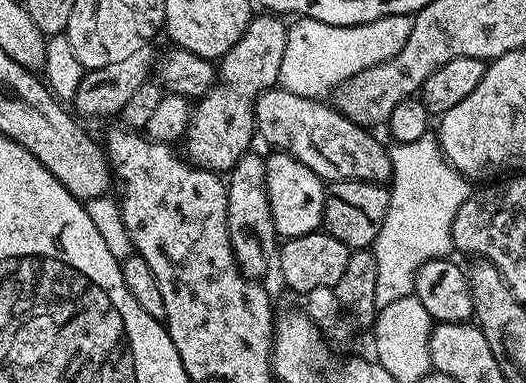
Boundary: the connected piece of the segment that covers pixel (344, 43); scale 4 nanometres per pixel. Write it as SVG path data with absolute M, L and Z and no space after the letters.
M385 16L376 22L357 24L351 28L341 28L319 20L305 18L295 19L293 23L286 30L284 62L280 62L278 84L292 94L311 98L329 97L332 90L337 89L338 85L349 80L351 76L362 69L370 68L373 64L385 64L400 51L404 42L408 42L408 34L412 34L412 26L414 25L413 19L409 16Z

